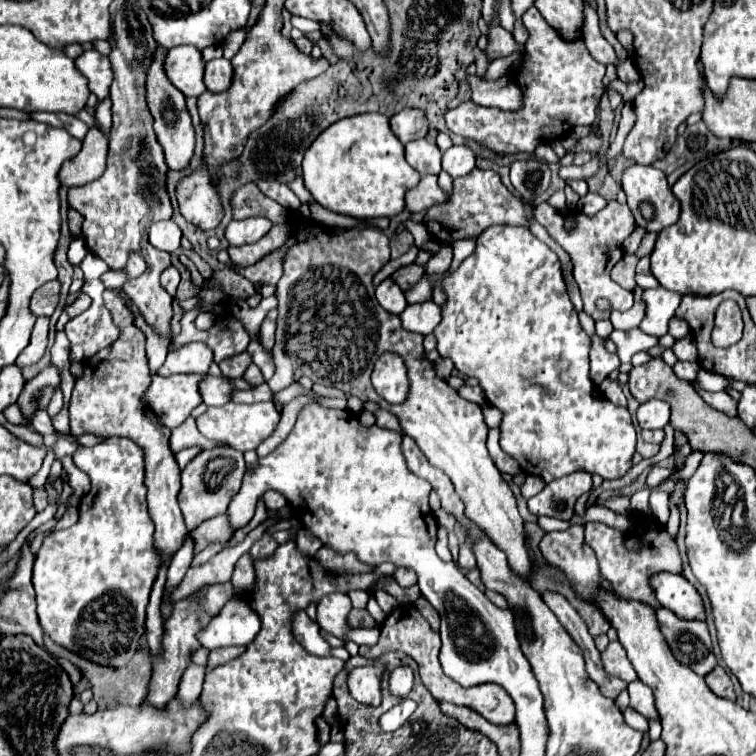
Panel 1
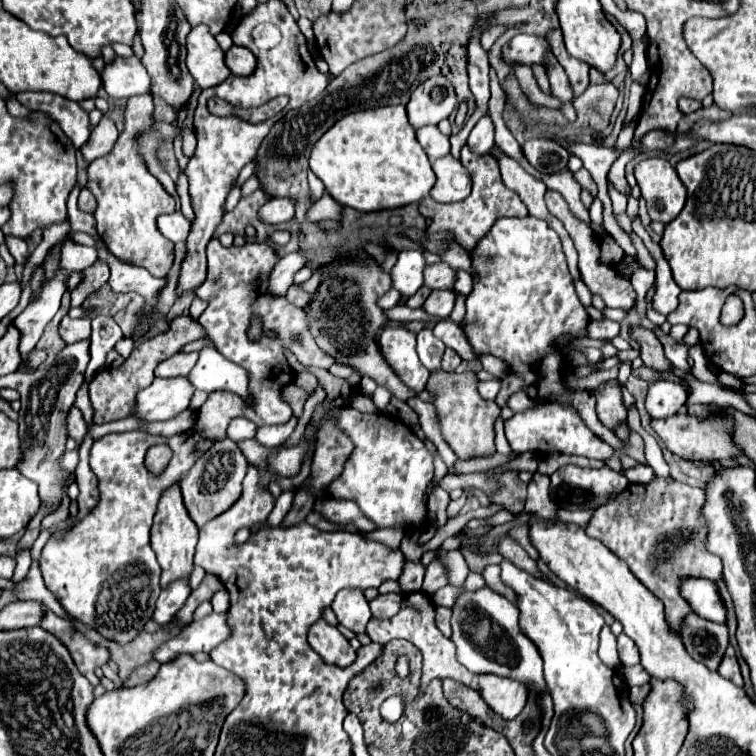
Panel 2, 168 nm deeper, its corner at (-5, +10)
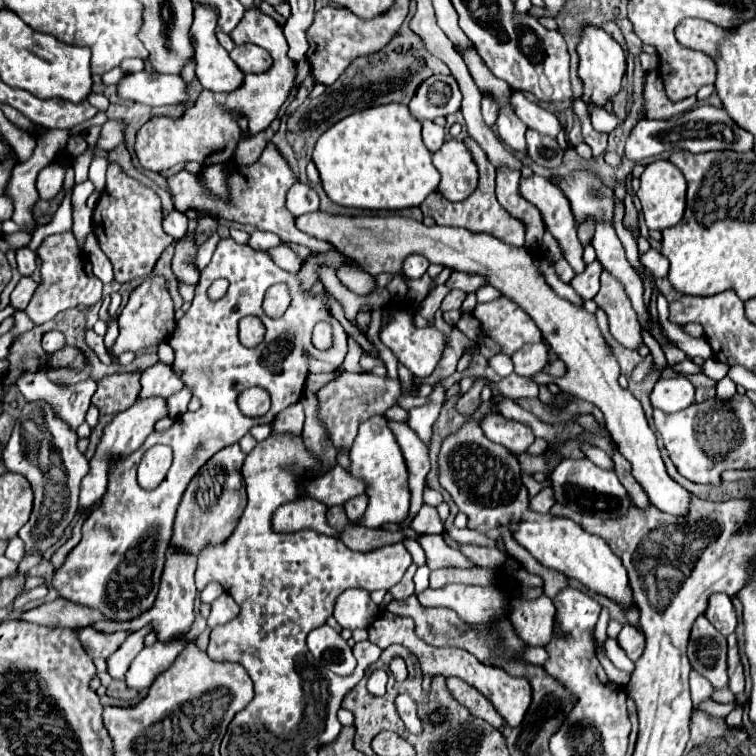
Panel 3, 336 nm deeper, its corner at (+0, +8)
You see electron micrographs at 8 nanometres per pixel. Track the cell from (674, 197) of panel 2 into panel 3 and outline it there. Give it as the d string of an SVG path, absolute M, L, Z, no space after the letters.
M655 160L647 164L645 172L641 174L641 188L637 190L637 198L641 200L647 228L665 230L675 226L685 210L685 192L687 192L685 178L669 160Z

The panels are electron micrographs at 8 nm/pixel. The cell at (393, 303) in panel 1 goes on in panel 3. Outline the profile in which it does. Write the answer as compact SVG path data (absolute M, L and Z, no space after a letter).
M413 254L413 256L405 258L405 262L403 262L403 274L407 278L421 278L427 272L427 266L429 266L429 262L423 256Z

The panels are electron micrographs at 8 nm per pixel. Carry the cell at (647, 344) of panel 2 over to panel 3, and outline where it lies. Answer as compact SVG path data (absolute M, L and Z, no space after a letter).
M605 270L601 274L601 290L593 300L609 316L609 330L617 342L621 342L625 348L631 350L643 346L637 314L633 312L623 286Z

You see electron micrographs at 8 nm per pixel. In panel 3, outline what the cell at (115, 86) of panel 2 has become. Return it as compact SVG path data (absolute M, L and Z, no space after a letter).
M133 72L125 74L117 84L117 96L129 102L139 102L147 106L163 106L187 102L187 84L177 74L151 74Z

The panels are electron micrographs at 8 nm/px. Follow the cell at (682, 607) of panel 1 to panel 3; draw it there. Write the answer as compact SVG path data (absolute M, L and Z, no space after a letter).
M711 594L709 596L709 606L705 610L705 616L709 618L709 622L723 634L729 636L733 634L735 626L737 626L737 618L735 618L735 610L733 604L729 600L727 594Z

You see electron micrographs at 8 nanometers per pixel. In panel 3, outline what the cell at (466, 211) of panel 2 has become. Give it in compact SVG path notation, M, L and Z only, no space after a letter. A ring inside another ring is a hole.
M465 138L463 142L469 148L469 152L473 154L473 160L477 162L477 170L479 170L477 190L467 200L461 200L455 204L443 200L443 196L437 196L437 192L433 192L429 196L429 200L425 198L425 202L421 204L423 216L425 216L425 208L427 208L427 216L431 216L441 226L459 226L459 228L467 228L471 232L485 232L485 234L491 234L513 246L523 246L525 244L525 224L521 220L517 220L515 216L511 216L495 198L495 168L489 164L485 152L479 148L479 144L473 138ZM433 196L437 196L437 200L433 200Z

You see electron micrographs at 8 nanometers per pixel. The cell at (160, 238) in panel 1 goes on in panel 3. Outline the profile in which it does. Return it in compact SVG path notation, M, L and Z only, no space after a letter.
M173 210L169 216L163 218L163 230L177 240L181 240L187 232L187 216L179 210Z

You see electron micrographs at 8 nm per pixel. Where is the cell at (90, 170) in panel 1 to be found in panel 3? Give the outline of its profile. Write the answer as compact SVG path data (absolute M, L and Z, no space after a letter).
M107 120L107 122L103 124L103 128L101 128L101 134L99 134L99 140L97 140L95 148L105 150L105 152L113 150L113 148L123 140L123 130L125 130L123 122Z

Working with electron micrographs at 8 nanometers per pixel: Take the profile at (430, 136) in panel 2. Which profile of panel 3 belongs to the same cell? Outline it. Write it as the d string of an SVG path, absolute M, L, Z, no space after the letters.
M423 122L423 142L425 142L425 146L427 146L427 150L431 152L431 154L435 154L439 148L441 148L441 144L445 142L445 132L443 132L443 128L441 126L437 126L435 122Z

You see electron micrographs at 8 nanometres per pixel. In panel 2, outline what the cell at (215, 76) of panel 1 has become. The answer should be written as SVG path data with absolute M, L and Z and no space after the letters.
M232 46L226 52L226 66L232 70L232 74L248 76L256 70L256 58L254 54L244 46Z

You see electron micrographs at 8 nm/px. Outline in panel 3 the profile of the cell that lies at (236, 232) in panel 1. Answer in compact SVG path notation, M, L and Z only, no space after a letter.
M293 184L287 192L287 202L285 202L287 210L295 216L303 216L309 212L315 212L319 208L319 196L313 188L309 188L307 184Z

